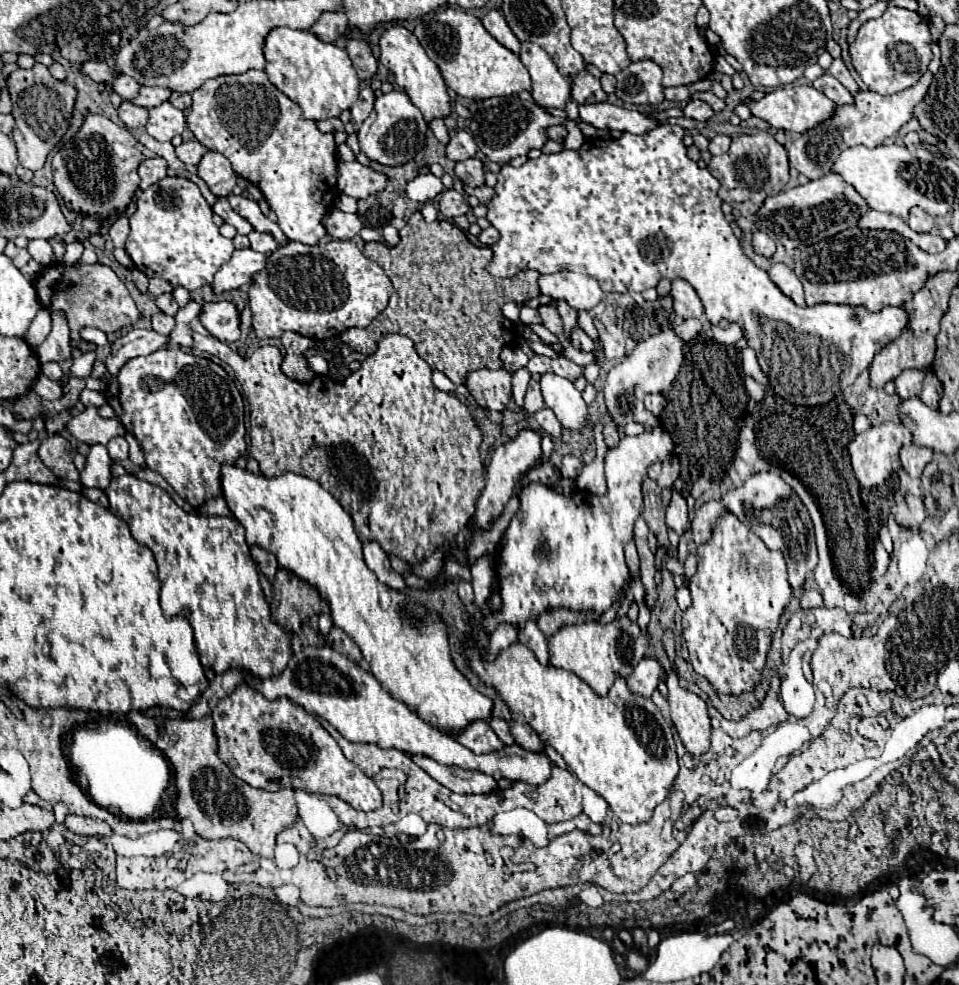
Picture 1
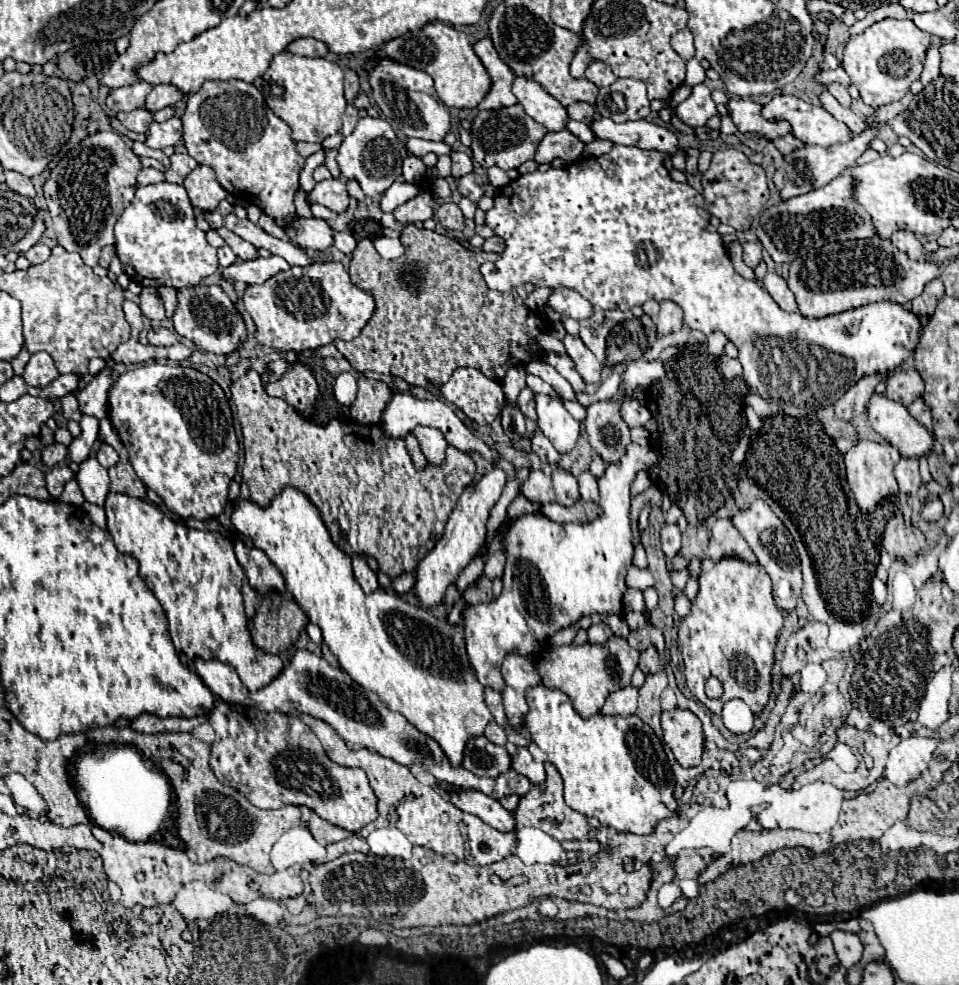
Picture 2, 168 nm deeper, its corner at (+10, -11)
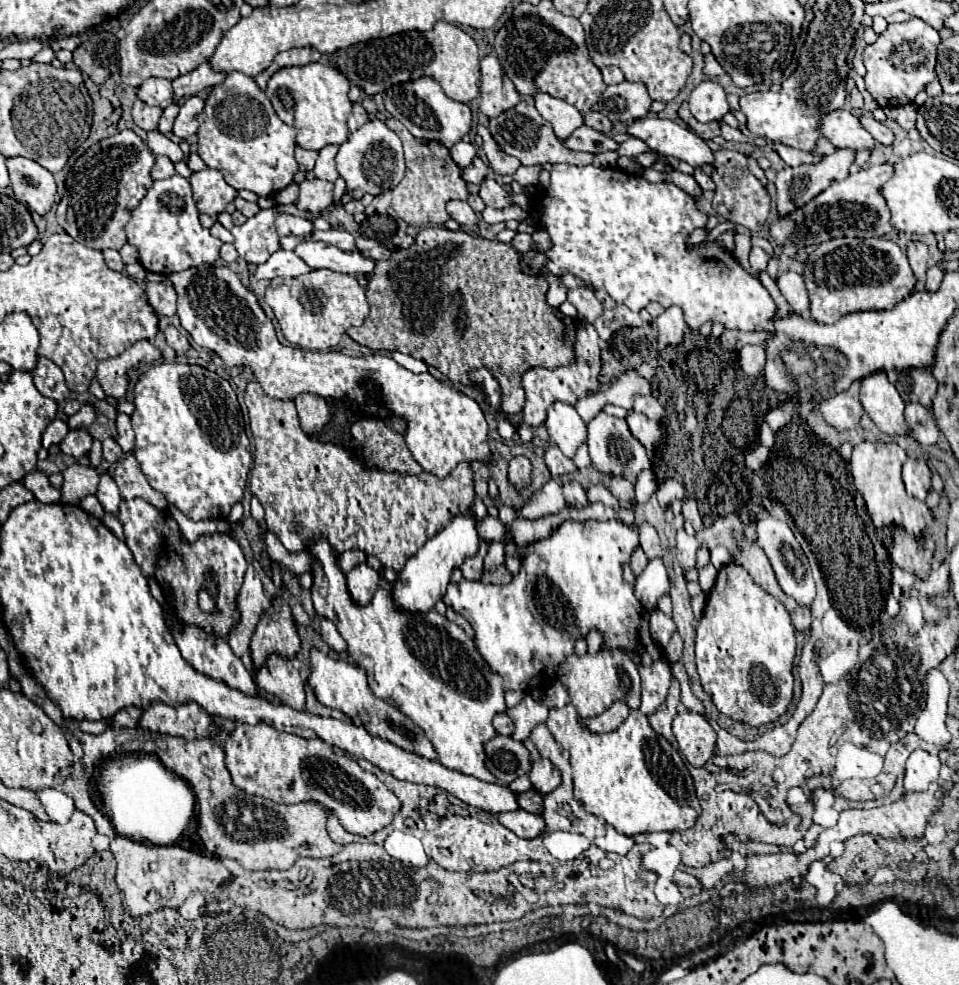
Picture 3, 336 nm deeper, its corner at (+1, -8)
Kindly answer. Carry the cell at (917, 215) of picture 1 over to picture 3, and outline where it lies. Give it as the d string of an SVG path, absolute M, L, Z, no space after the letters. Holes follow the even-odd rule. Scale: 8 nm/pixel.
M909 241L907 243L907 257L909 263L917 275L917 285L915 291L921 291L925 285L925 271L927 271L927 261L929 261L929 249L921 241Z

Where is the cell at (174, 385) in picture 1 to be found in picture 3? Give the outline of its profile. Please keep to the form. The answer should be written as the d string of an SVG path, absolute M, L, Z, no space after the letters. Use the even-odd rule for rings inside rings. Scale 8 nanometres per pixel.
M159 363L153 365L147 373L143 373L135 383L133 405L135 405L135 411L131 415L135 431L133 453L149 485L161 491L165 499L173 503L191 521L227 519L231 507L243 497L247 475L253 463L239 401L229 381L199 365Z

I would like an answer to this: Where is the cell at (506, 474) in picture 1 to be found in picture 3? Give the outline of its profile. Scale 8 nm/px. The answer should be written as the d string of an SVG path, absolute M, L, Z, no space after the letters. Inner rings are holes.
M475 497L467 513L457 515L441 533L429 539L405 563L405 569L399 571L399 579L395 581L395 587L393 587L393 597L397 597L397 605L401 605L401 609L409 609L411 613L425 613L435 607L435 603L445 595L453 567L461 567L467 557L473 557L479 551L477 525L485 517L487 517L487 507L481 497Z

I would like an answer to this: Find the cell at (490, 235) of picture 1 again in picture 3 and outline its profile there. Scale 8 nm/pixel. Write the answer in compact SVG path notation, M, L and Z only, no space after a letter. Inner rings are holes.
M517 233L517 235L513 237L513 241L511 241L511 247L513 247L515 251L519 251L519 253L525 253L525 249L529 249L531 243L533 243L533 241L531 241L531 235L527 235L527 233Z

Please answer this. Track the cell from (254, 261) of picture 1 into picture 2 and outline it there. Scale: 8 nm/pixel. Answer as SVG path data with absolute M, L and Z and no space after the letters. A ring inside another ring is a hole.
M270 256L270 258L256 258L250 262L242 264L232 264L224 270L224 278L228 280L242 280L246 284L262 284L268 278L276 276L282 270L288 270L288 262L280 256Z

